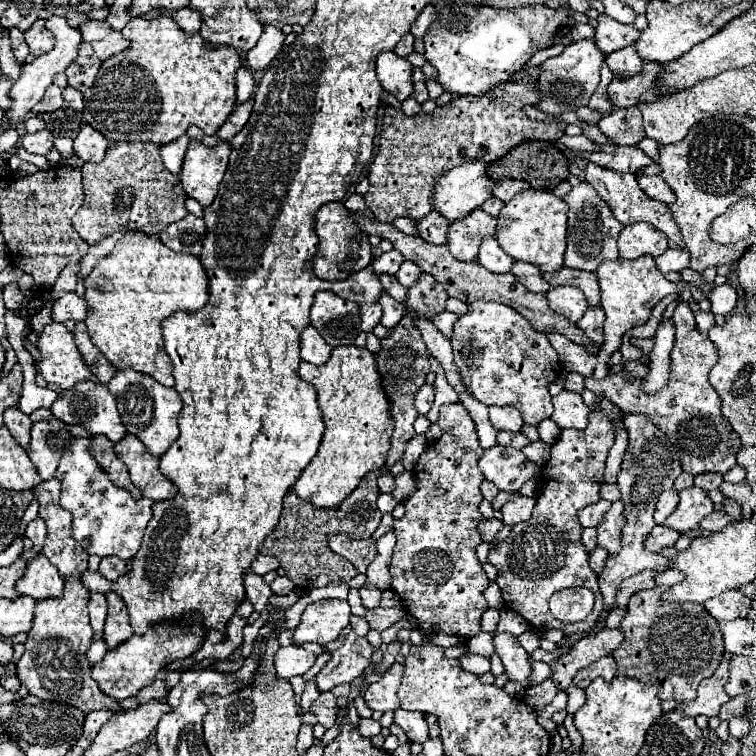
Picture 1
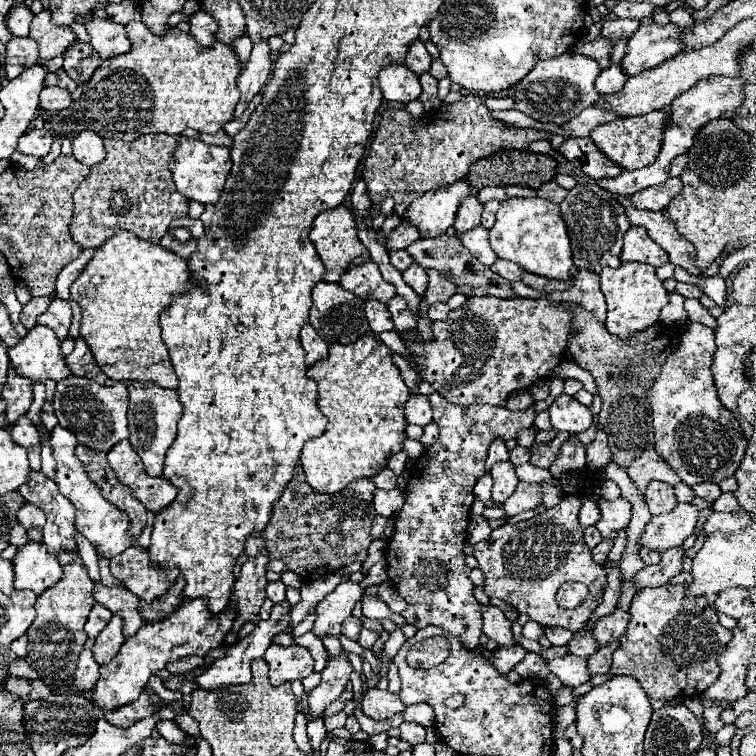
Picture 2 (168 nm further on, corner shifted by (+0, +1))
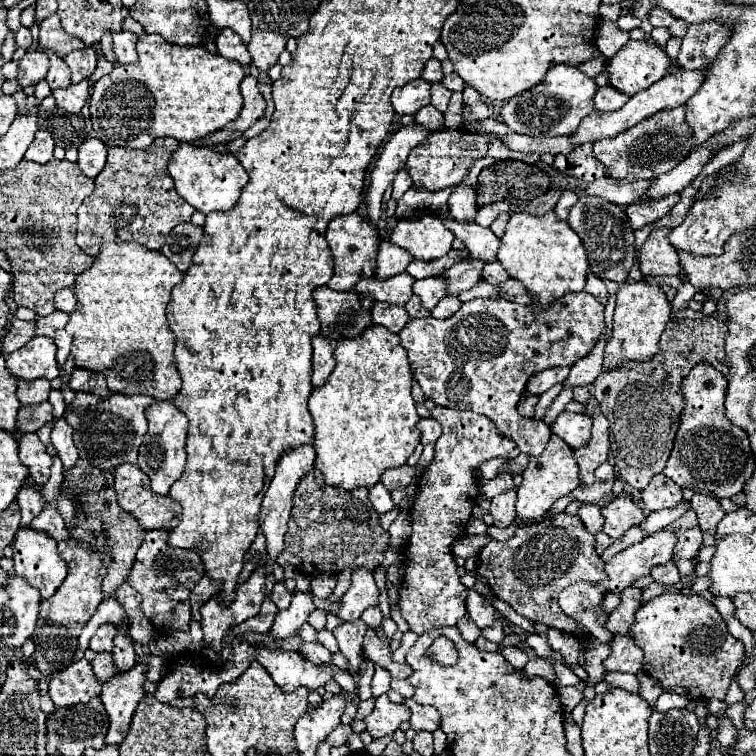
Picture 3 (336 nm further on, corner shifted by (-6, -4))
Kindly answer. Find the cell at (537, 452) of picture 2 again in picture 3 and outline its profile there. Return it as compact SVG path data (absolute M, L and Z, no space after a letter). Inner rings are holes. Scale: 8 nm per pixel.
M551 435L547 449L537 457L529 457L529 467L523 471L523 485L517 489L517 517L519 519L543 517L559 497L569 495L579 485L577 471L579 467L573 459L573 449L567 447L567 443L563 443L563 439L559 439L557 435Z

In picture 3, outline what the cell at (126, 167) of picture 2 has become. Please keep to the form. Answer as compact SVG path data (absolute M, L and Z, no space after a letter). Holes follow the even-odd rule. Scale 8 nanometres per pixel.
M155 143L149 149L127 149L127 147L109 147L107 165L103 167L101 175L95 177L95 191L81 203L77 209L77 245L87 255L97 255L99 245L105 241L135 241L139 245L145 245L147 249L161 249L171 229L183 221L189 221L193 215L193 207L179 199L175 191L175 183L167 171L167 163L171 153L175 151L173 143Z

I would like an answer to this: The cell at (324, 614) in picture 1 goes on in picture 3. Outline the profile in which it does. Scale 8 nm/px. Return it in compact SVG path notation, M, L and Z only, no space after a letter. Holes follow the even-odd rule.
M357 569L351 575L351 587L339 601L339 611L335 613L341 623L357 621L361 613L379 603L379 589L375 587L373 573L367 569Z

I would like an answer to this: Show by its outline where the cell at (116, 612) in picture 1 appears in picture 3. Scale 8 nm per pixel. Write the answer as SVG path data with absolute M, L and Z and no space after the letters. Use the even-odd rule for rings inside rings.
M109 651L97 653L97 657L93 659L91 665L93 665L93 671L95 671L97 679L103 681L103 683L115 675L115 663L113 663L113 655Z

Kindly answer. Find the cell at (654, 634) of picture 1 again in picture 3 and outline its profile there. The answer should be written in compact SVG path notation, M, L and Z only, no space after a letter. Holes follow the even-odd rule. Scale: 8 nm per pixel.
M667 593L653 597L651 601L643 603L635 615L635 623L631 627L631 639L637 647L643 649L643 671L657 679L667 693L679 693L691 701L697 699L723 699L731 687L731 681L737 673L737 669L743 663L745 645L735 639L715 605L711 605L701 595L683 595L683 593Z

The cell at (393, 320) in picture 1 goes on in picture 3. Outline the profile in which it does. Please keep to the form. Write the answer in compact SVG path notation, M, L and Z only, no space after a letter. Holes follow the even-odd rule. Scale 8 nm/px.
M413 295L409 301L407 301L405 309L407 309L407 313L409 313L409 317L411 317L411 319L413 319L413 317L427 317L427 315L429 315L429 311L421 307L419 297L415 297L415 295Z

